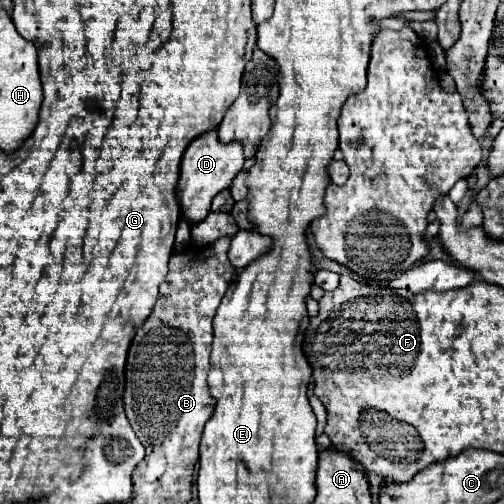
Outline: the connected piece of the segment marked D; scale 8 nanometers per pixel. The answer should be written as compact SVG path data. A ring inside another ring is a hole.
M217 131L205 133L201 137L197 137L197 141L193 141L181 161L181 171L179 171L179 183L177 183L177 201L181 205L181 217L189 223L201 223L201 219L207 217L207 213L211 211L211 201L213 197L231 187L231 181L235 179L235 175L243 169L245 157L243 157L243 147L239 143L231 143L231 145L221 145L217 139Z

